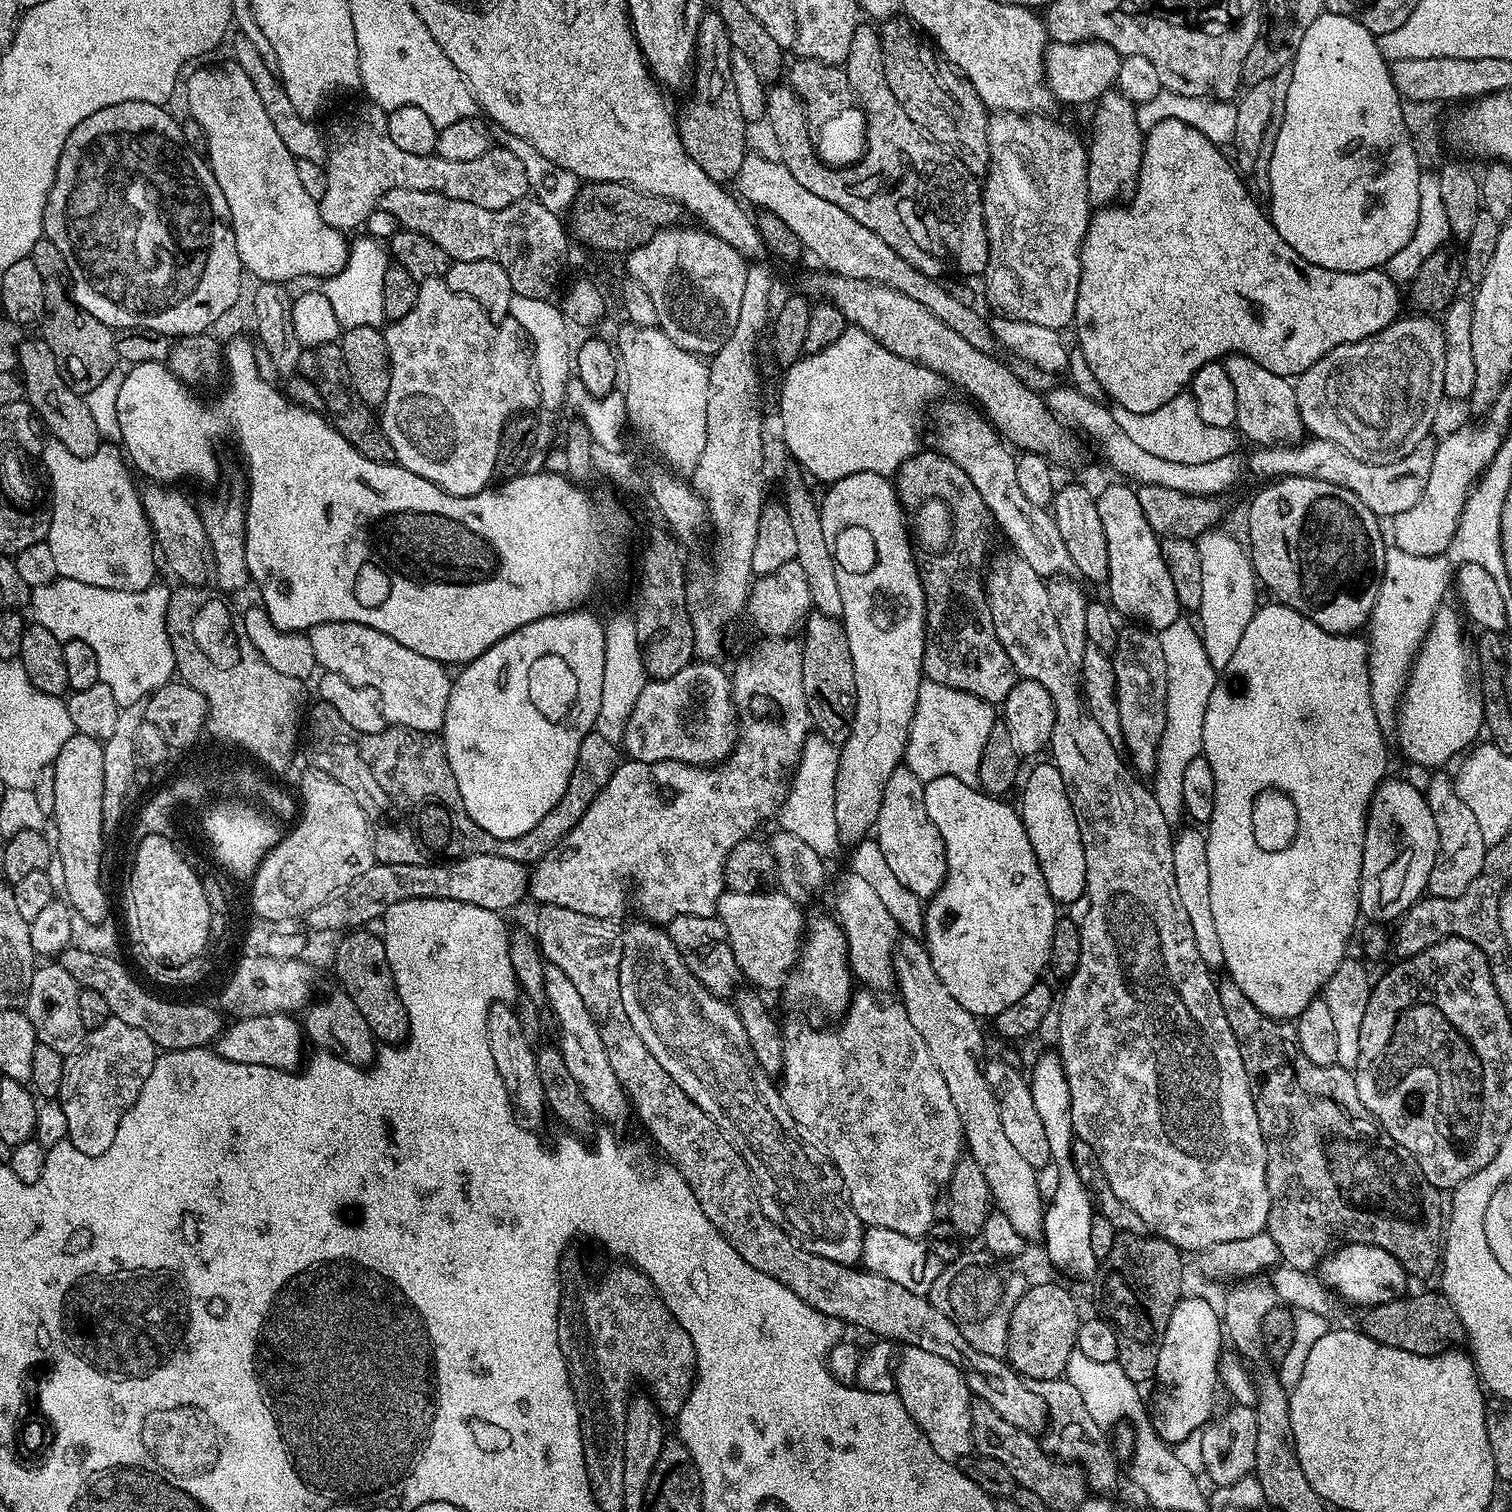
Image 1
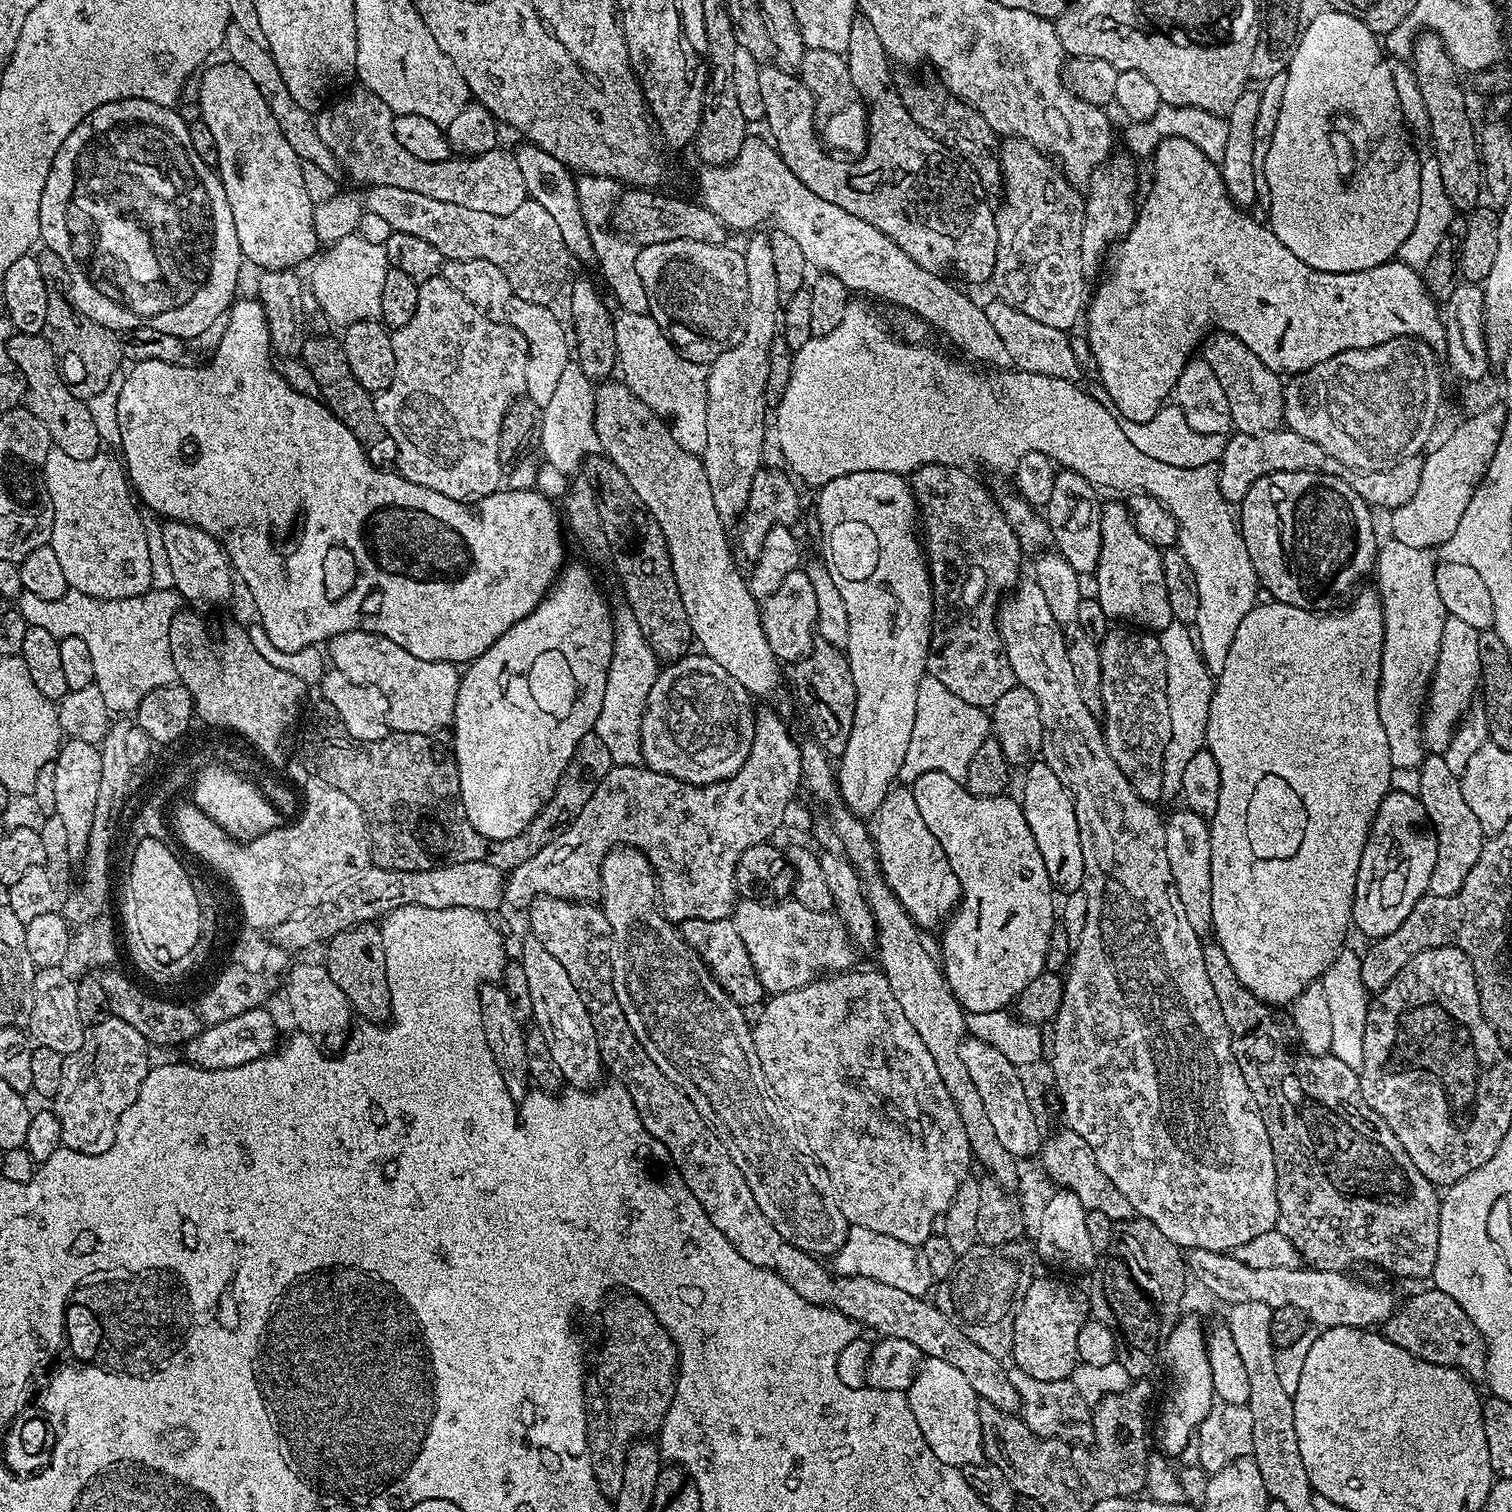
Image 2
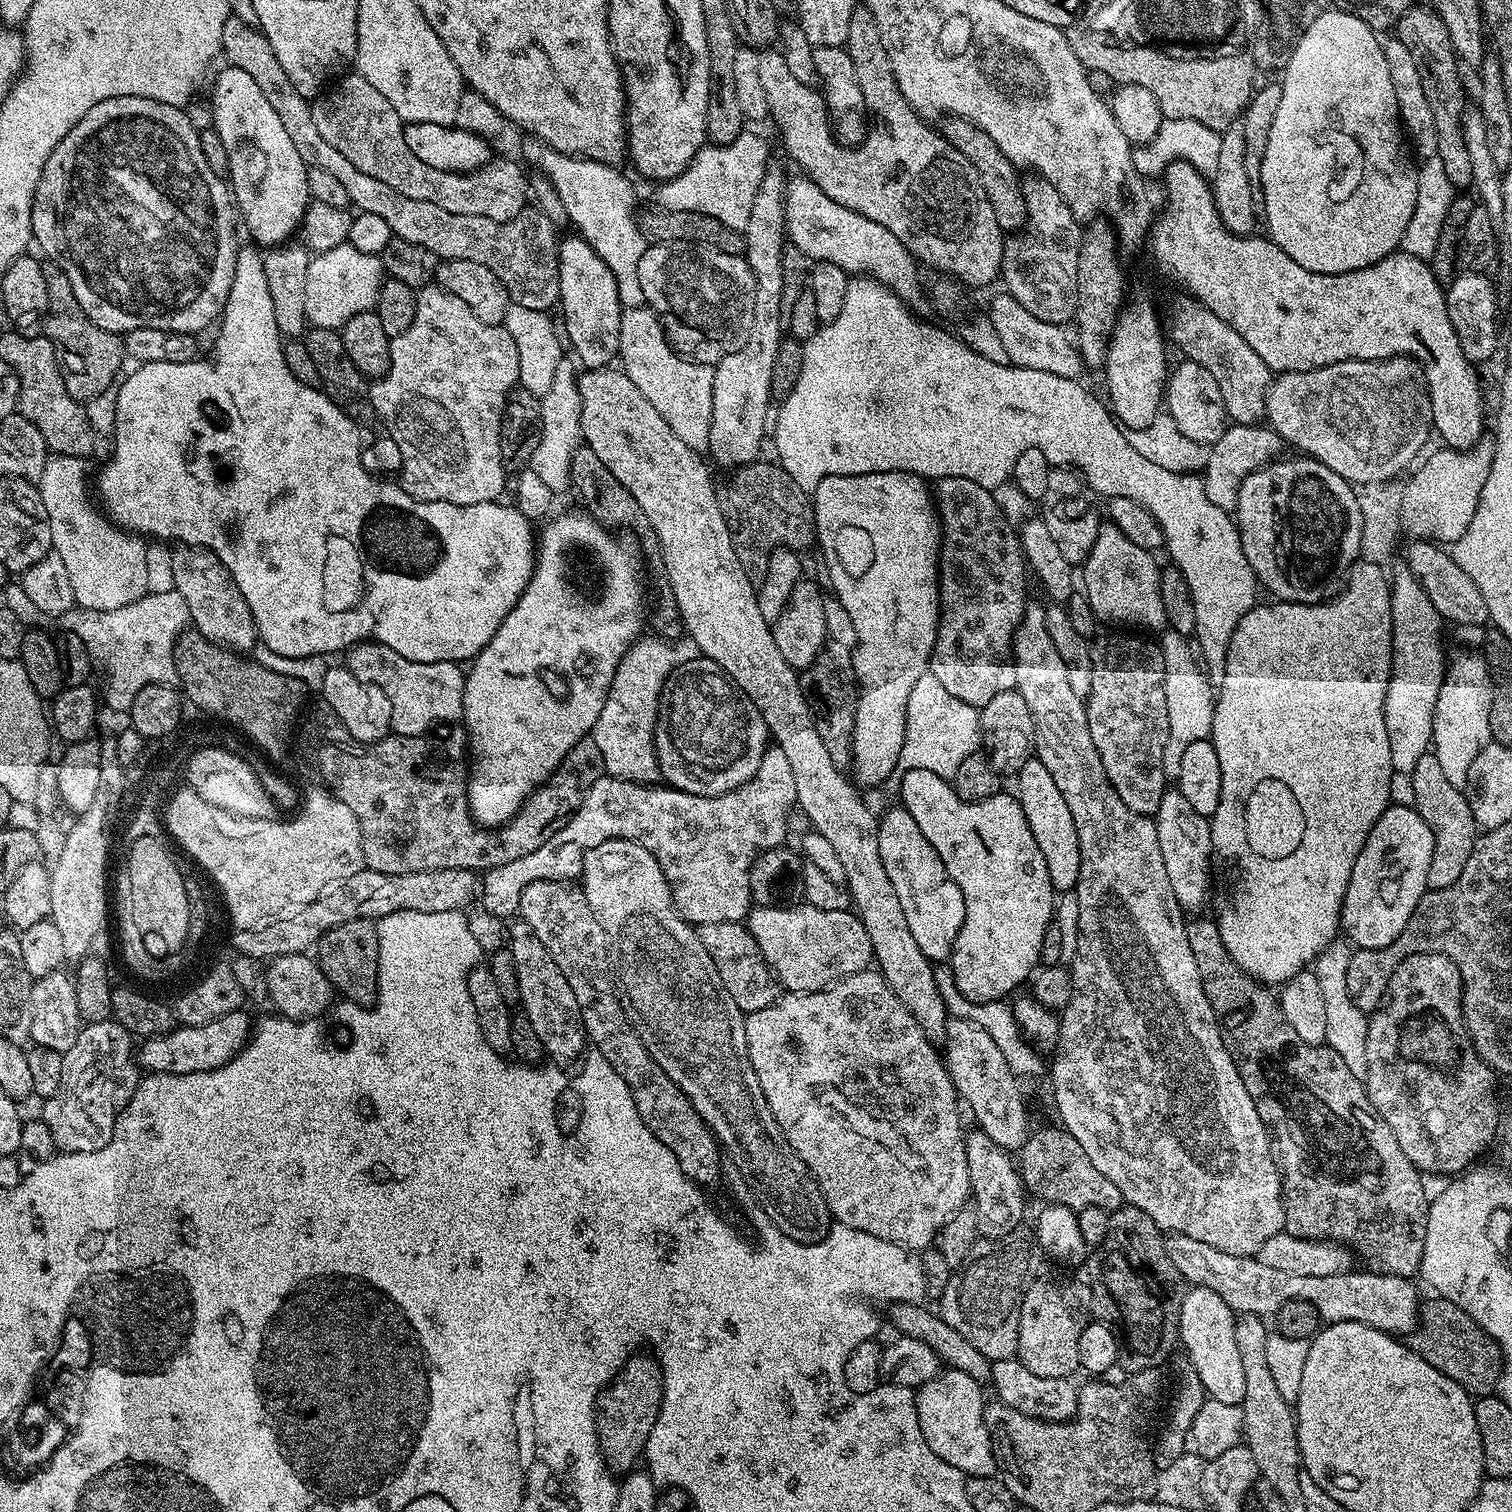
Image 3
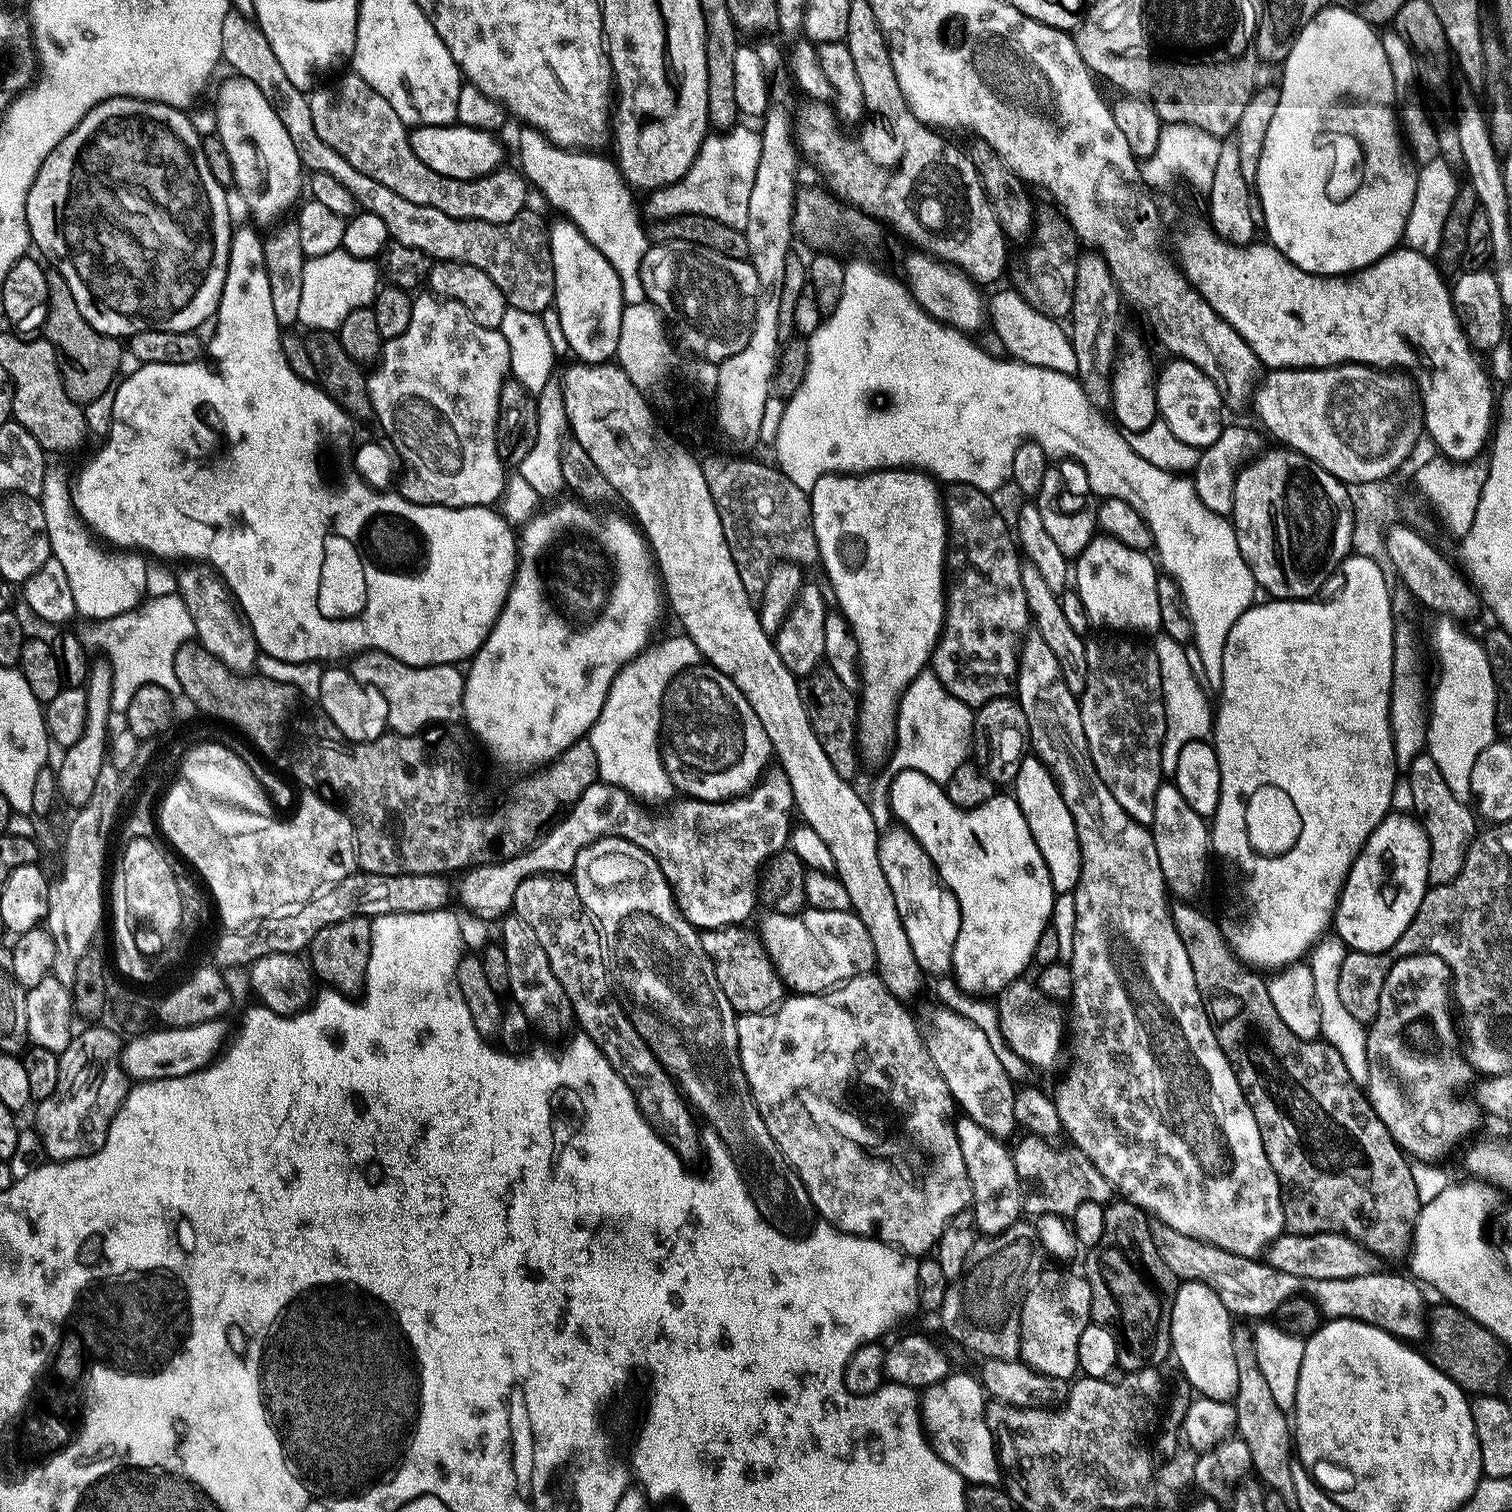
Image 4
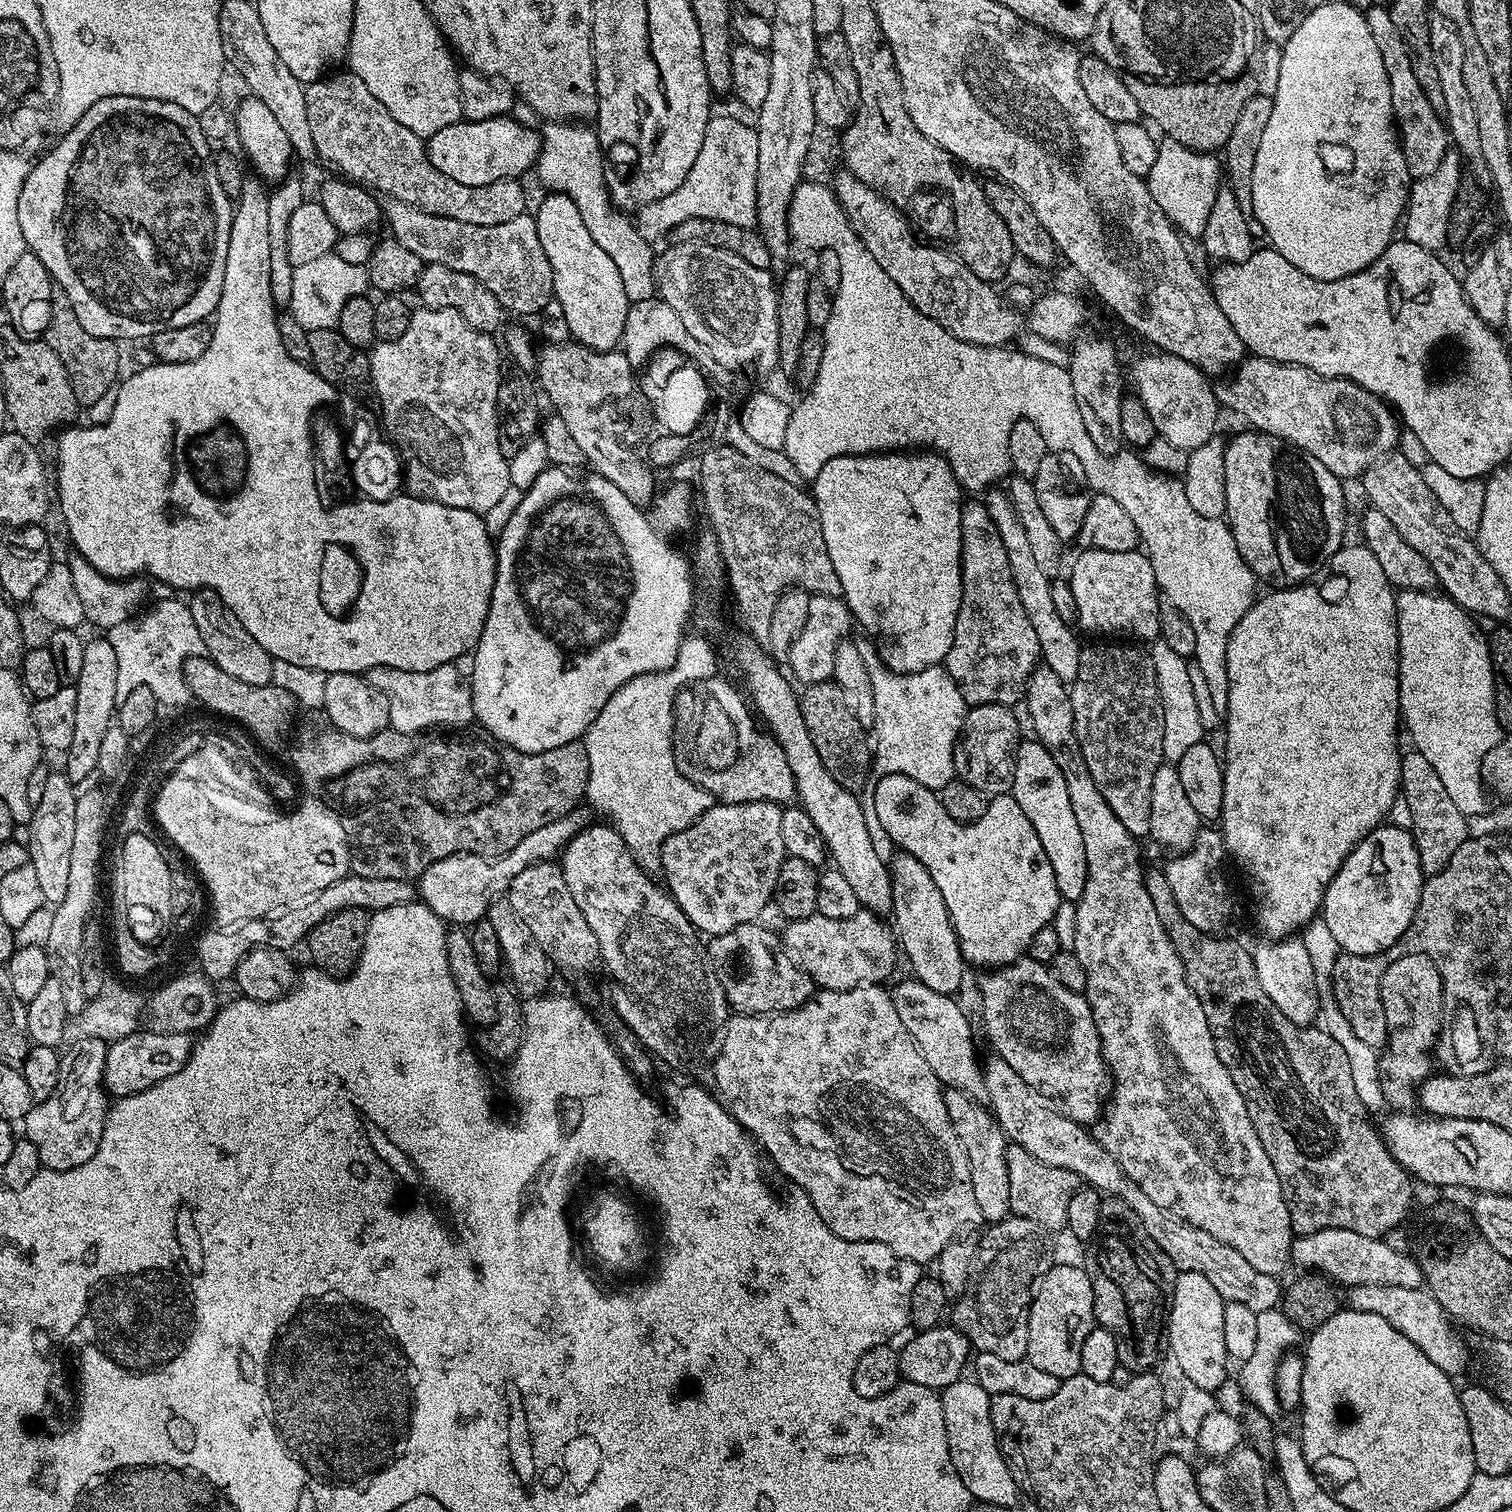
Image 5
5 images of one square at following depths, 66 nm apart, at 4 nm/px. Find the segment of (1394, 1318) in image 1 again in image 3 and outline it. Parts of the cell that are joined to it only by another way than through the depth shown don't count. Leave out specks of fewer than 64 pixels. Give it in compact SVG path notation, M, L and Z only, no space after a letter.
M1439 1298L1425 1299L1418 1309L1416 1329L1407 1333L1406 1344L1426 1363L1458 1382L1473 1398L1493 1395L1504 1370L1504 1356L1500 1353L1500 1342L1466 1314L1454 1302Z

